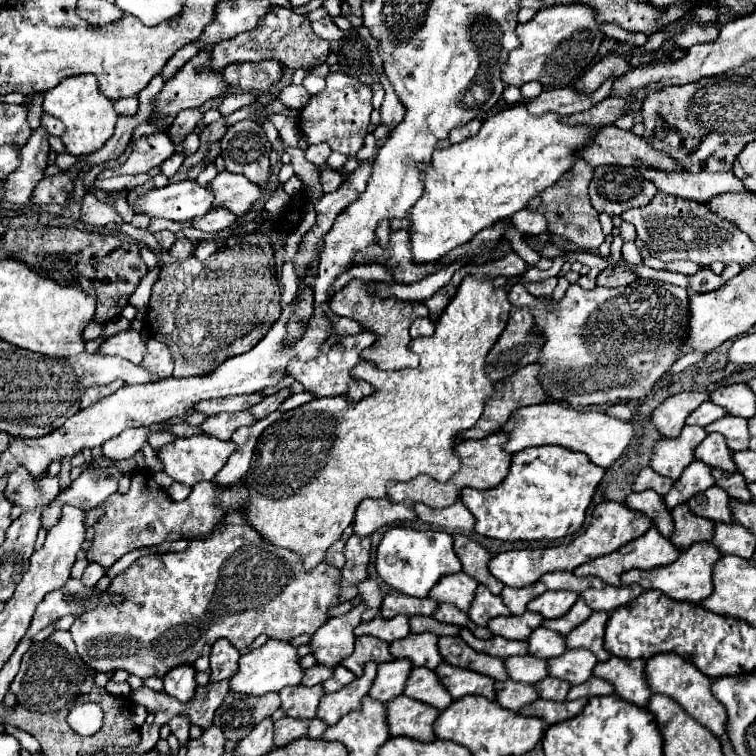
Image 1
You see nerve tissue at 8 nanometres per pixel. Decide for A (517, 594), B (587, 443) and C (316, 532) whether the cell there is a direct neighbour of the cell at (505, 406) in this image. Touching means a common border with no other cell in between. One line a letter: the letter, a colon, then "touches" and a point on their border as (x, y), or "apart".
A: apart
B: touches (522, 407)
C: touches (482, 411)

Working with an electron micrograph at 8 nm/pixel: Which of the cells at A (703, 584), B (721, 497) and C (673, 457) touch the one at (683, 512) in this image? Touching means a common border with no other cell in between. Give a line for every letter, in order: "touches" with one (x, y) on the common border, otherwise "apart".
A: touches (694, 543)
B: touches (699, 515)
C: apart

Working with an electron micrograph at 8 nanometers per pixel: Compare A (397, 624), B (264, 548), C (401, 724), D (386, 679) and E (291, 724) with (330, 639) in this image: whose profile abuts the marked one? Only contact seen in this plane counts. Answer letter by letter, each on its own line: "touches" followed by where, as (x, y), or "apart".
A: touches (355, 628)
B: touches (322, 625)
C: apart
D: apart
E: apart

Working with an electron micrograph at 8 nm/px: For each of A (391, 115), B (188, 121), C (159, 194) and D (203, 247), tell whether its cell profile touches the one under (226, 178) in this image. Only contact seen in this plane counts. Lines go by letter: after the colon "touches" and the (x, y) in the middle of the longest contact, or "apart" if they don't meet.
A: apart
B: apart
C: touches (213, 195)
D: apart

